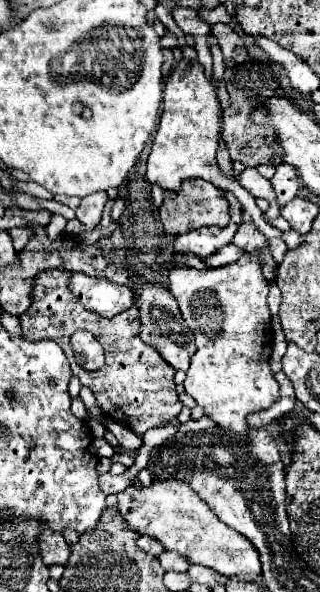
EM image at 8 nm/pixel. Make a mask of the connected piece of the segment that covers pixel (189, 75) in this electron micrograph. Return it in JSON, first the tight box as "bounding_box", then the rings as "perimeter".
{"bounding_box":[147,59,283,237],"perimeter":[[[182,59],[175,64],[175,69],[165,80],[163,89],[163,113],[161,113],[161,123],[153,139],[153,149],[147,161],[147,179],[161,189],[167,191],[179,191],[181,183],[189,177],[199,177],[205,181],[211,181],[220,189],[230,191],[239,199],[243,205],[243,211],[247,211],[257,227],[263,227],[265,237],[281,237],[283,231],[273,229],[267,225],[259,213],[261,209],[255,205],[255,197],[245,191],[241,185],[233,185],[232,181],[224,180],[217,165],[217,137],[219,137],[219,117],[221,117],[221,107],[217,101],[217,93],[211,87],[209,79],[203,73],[203,67],[198,62]]]}

